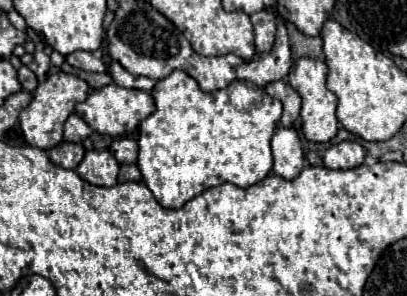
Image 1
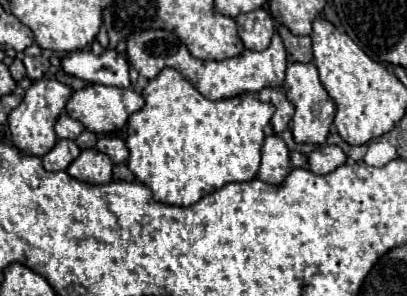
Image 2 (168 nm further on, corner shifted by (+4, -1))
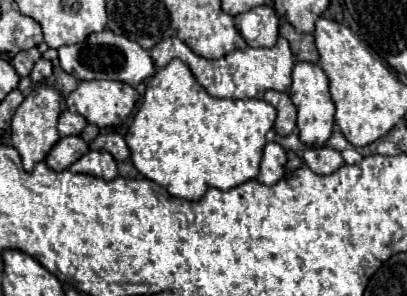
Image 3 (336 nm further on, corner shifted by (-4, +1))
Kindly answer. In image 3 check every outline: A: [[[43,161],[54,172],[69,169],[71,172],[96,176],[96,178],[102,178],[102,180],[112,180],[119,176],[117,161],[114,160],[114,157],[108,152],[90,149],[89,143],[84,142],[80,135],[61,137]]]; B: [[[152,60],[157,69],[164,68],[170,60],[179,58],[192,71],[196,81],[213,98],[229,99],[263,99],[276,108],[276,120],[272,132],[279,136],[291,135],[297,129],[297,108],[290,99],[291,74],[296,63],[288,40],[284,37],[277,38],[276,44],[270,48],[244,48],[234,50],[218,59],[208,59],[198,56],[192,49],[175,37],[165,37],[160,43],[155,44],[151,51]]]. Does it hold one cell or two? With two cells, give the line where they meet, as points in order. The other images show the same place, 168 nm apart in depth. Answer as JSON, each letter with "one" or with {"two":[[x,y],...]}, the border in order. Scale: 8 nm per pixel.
{"A":{"two":[[91,149],[80,156],[69,169]]},"B":{"two":[[287,92],[269,89],[262,97]]}}

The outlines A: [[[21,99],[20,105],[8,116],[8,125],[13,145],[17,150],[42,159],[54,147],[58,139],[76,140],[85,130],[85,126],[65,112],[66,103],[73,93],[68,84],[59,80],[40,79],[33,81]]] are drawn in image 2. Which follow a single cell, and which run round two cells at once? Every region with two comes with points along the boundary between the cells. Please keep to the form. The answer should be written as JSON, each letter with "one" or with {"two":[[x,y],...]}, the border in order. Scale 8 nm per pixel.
{"A":{"two":[[64,110],[53,126],[53,130],[59,138]]}}

